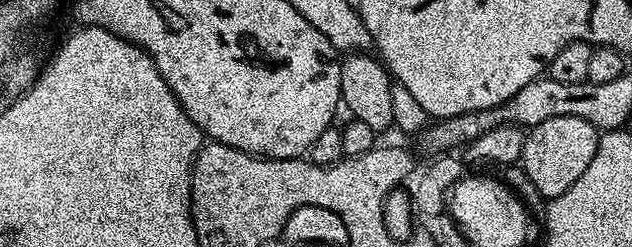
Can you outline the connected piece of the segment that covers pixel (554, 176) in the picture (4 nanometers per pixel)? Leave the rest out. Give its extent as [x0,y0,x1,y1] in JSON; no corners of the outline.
[521,116,599,199]

